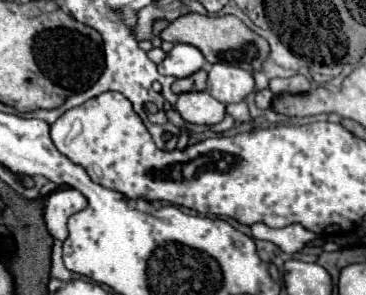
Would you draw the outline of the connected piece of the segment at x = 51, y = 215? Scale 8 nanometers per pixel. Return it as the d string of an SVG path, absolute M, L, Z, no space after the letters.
M73 188L55 190L47 198L45 206L45 222L53 238L65 240L67 238L67 220L71 214L83 210L87 206L87 198Z

